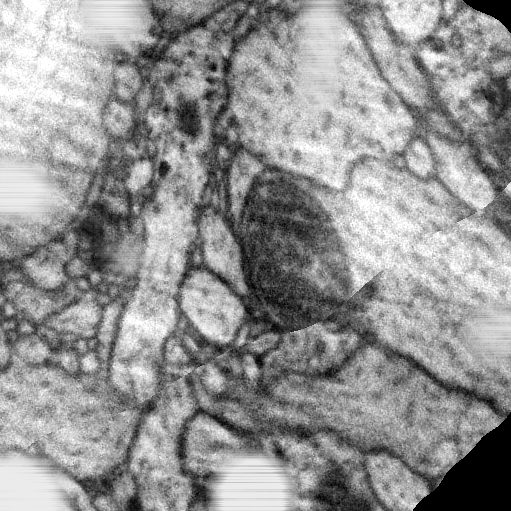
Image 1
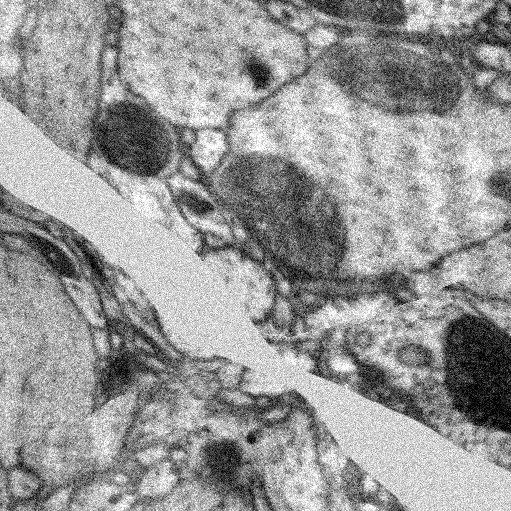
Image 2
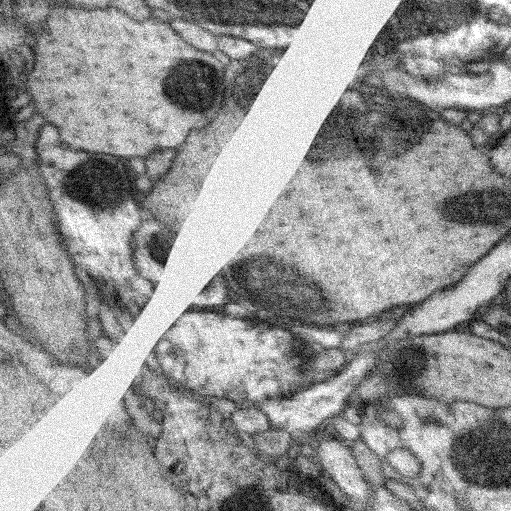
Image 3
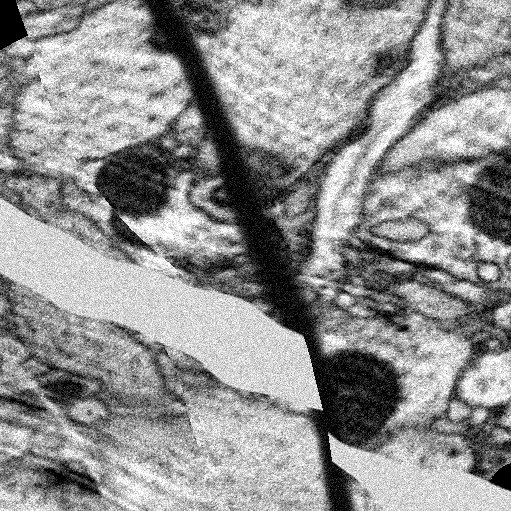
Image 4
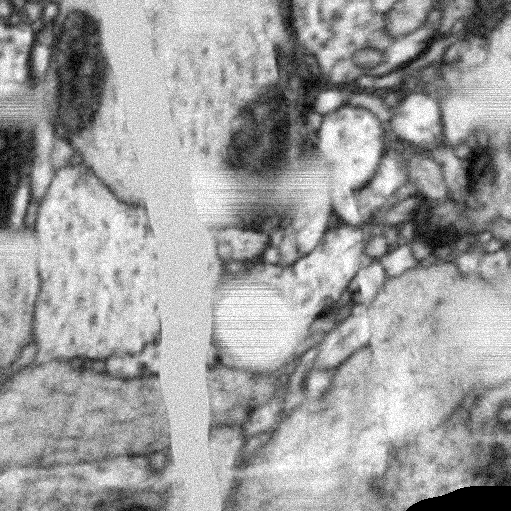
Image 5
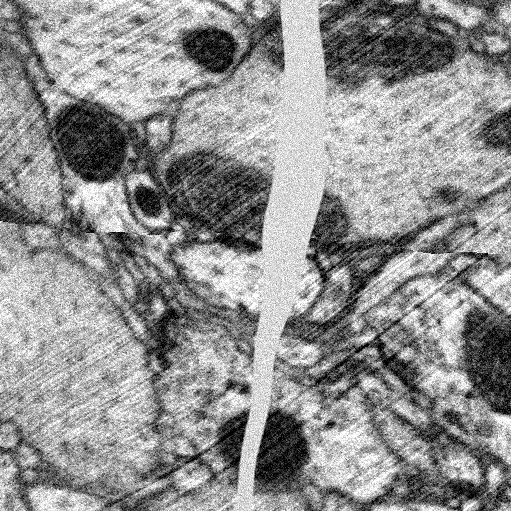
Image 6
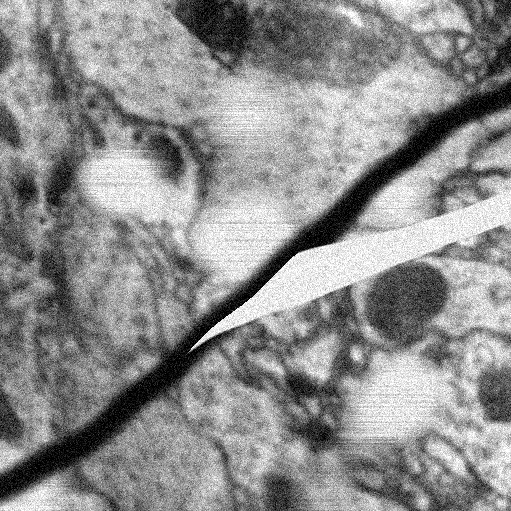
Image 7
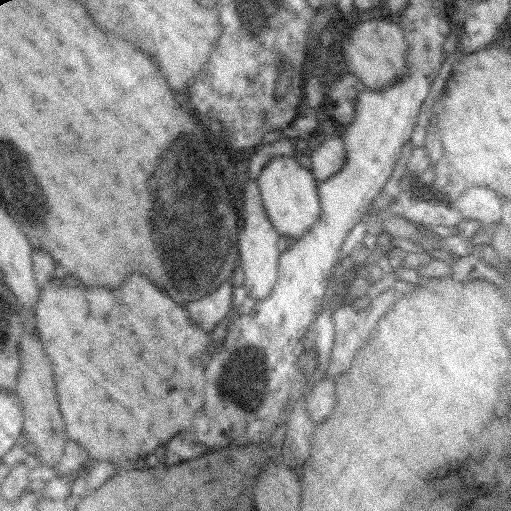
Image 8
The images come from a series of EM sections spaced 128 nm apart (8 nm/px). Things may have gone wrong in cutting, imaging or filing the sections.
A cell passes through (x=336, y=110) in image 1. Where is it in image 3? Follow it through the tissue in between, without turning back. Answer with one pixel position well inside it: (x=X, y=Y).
(x=121, y=88)

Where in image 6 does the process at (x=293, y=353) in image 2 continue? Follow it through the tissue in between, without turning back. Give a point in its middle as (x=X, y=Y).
(x=297, y=352)

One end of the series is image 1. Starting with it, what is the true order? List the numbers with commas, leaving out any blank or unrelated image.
1, 8, 5, 2, 6, 4, 3, 7

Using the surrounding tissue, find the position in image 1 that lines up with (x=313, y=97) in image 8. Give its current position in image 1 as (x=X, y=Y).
(x=238, y=380)

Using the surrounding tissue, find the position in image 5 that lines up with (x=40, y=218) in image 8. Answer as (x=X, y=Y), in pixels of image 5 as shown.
(x=86, y=91)

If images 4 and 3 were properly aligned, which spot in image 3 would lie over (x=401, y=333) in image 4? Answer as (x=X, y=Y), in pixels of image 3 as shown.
(x=314, y=495)

